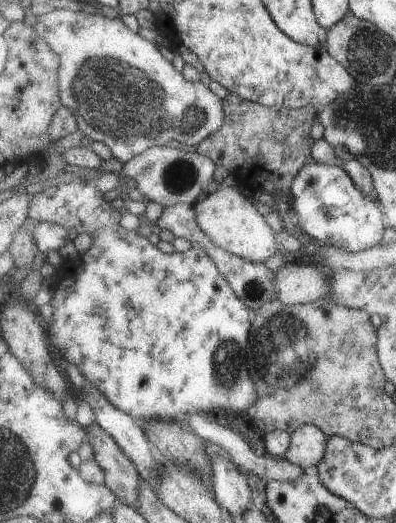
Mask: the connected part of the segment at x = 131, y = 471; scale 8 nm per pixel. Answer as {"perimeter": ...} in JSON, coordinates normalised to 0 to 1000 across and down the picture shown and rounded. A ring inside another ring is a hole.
{"perimeter":[[[247,803],[225,813],[222,843],[240,860],[240,876],[268,904],[268,927],[303,958],[341,967],[354,946],[354,910],[346,889],[293,847],[273,824],[263,824]]]}

